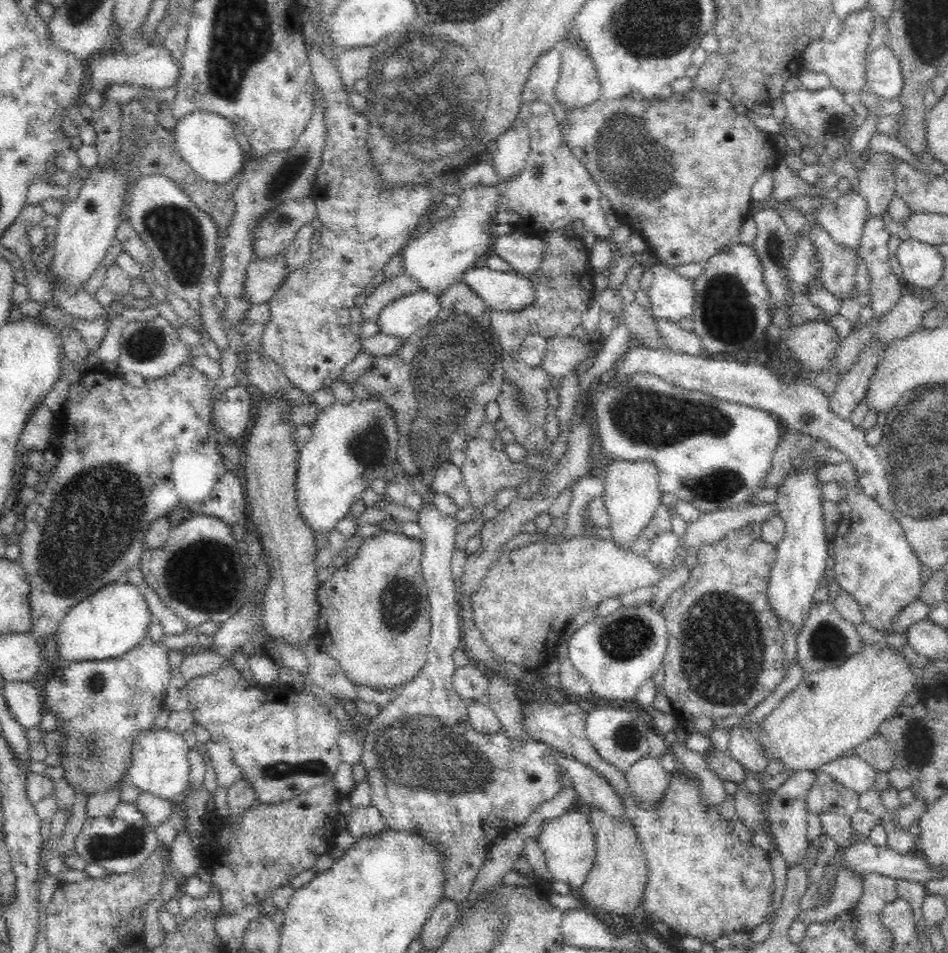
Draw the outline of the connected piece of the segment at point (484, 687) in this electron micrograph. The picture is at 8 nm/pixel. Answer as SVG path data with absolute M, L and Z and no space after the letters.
M468 663L454 669L452 684L458 696L465 700L476 700L488 692L489 680L482 669Z

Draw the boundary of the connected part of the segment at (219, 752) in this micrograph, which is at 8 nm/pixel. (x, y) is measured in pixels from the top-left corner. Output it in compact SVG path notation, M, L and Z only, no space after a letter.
M209 740L203 750L207 751L209 760L214 764L217 788L228 792L240 778L243 778L242 771L236 766L230 749L225 744Z

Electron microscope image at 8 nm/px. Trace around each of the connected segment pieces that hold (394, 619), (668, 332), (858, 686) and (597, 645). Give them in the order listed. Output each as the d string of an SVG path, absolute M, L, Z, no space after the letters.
M380 532L372 538L364 539L349 566L334 570L334 576L317 588L320 610L314 636L322 649L338 661L354 684L391 691L422 672L427 661L432 628L427 588L421 571L422 559L423 544L420 539L396 532Z
M663 319L656 320L657 328L666 338L667 344L675 353L701 357L704 355L702 339L693 331L685 331L678 323L672 323Z
M862 644L858 654L848 658L842 666L820 670L816 674L807 673L801 685L790 693L768 715L765 727L768 738L758 735L760 743L766 747L770 757L781 757L785 768L817 771L821 766L844 756L860 746L866 739L877 734L879 726L904 702L904 698L914 689L911 665L892 651L894 647L878 650Z
M650 606L620 607L604 620L582 625L568 638L573 667L590 683L593 695L609 700L634 700L634 694L663 667L668 648L664 616Z

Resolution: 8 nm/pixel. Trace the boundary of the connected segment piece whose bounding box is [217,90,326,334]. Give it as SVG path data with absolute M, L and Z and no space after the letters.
M316 90L316 114L314 114L310 124L302 135L298 138L296 144L288 151L274 151L272 153L263 154L261 157L251 157L245 162L240 174L239 181L233 196L234 212L227 230L228 238L224 243L224 264L222 264L222 272L217 276L218 288L220 296L226 301L226 309L224 318L228 319L232 329L238 329L244 334L245 327L249 324L247 320L248 312L252 310L254 303L246 297L246 274L249 264L255 259L254 256L254 240L256 240L256 232L260 228L260 224L264 222L264 218L281 206L283 203L296 200L302 201L304 198L311 198L312 188L316 182L316 174L322 166L322 152L324 152L326 129L323 117L323 95Z

